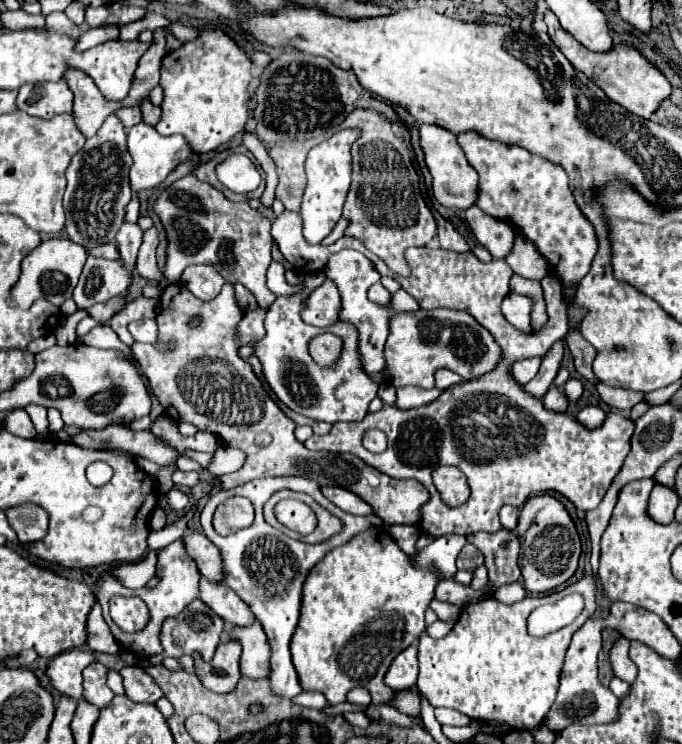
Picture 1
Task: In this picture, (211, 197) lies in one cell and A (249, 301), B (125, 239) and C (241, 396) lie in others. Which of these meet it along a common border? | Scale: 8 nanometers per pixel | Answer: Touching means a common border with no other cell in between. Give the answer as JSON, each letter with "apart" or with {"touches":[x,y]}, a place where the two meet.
{"A":{"touches":[250,292]},"B":"apart","C":{"touches":[172,283]}}

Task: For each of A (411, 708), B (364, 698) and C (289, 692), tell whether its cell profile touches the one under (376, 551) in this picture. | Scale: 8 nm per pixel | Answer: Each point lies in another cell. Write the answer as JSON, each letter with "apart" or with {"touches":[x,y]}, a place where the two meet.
{"A":{"touches":[401,710]},"B":{"touches":[360,687]},"C":{"touches":[302,597]}}

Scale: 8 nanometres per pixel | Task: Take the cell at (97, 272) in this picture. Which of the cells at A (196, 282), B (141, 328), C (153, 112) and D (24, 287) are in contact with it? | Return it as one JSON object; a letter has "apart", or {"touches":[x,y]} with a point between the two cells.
{"A":"apart","B":"apart","C":"apart","D":{"touches":[79,276]}}

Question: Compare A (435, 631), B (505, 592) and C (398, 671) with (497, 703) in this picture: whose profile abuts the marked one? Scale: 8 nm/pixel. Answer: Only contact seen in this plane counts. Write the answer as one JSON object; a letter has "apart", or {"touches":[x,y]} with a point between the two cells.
{"A":{"touches":[442,637]},"B":{"touches":[508,603]},"C":{"touches":[418,666]}}

